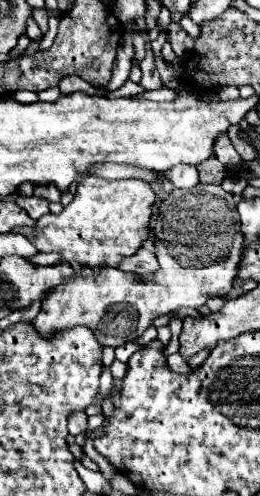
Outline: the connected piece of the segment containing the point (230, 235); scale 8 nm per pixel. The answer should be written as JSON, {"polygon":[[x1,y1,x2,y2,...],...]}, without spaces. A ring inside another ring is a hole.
{"polygon":[[213,184,161,192,151,220,155,254,161,264,155,280,147,282,125,276,119,268,101,270,97,276,93,270,80,270,69,282,47,292,33,320,35,330,39,336,51,338,55,332,85,326,95,332,99,344,117,348,127,340,137,340,159,316,171,314,177,308,199,310,209,298,227,296,243,254,243,234,239,234,239,214,235,210,235,196],[215,262,219,262,219,268,209,268]]}

